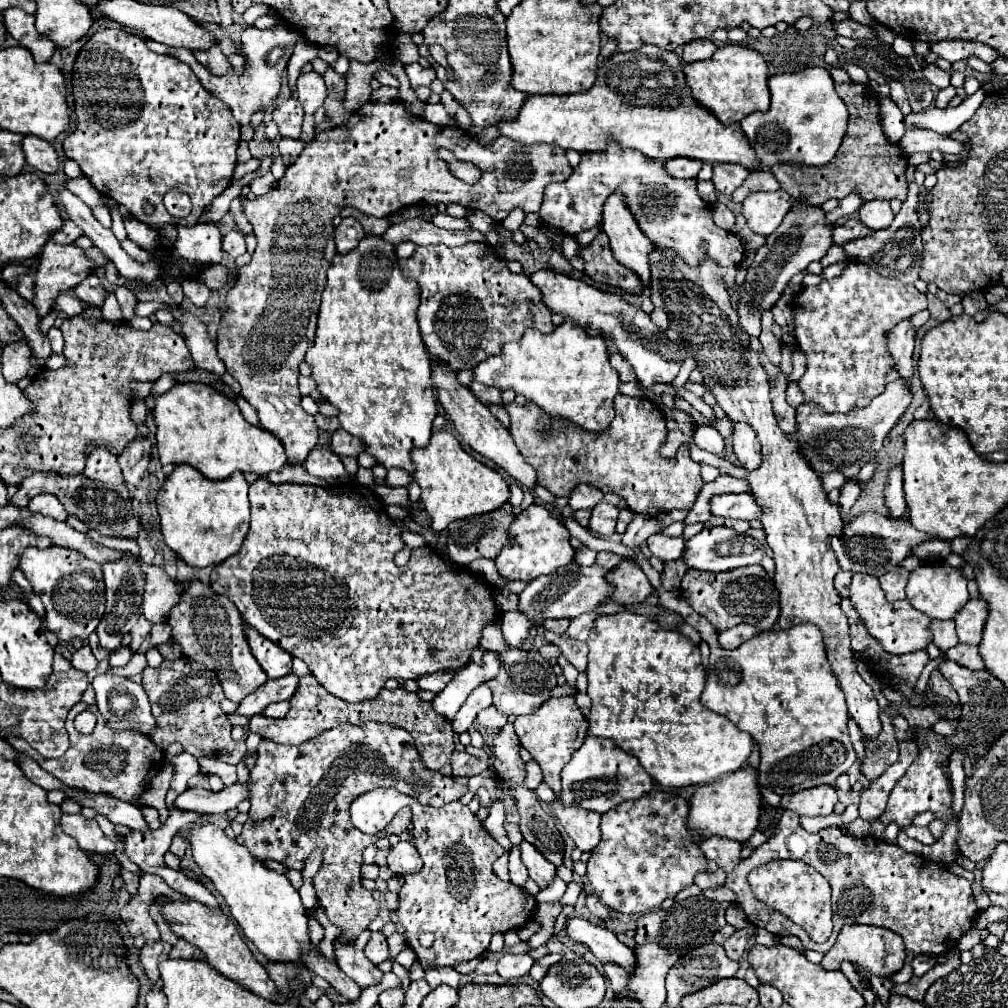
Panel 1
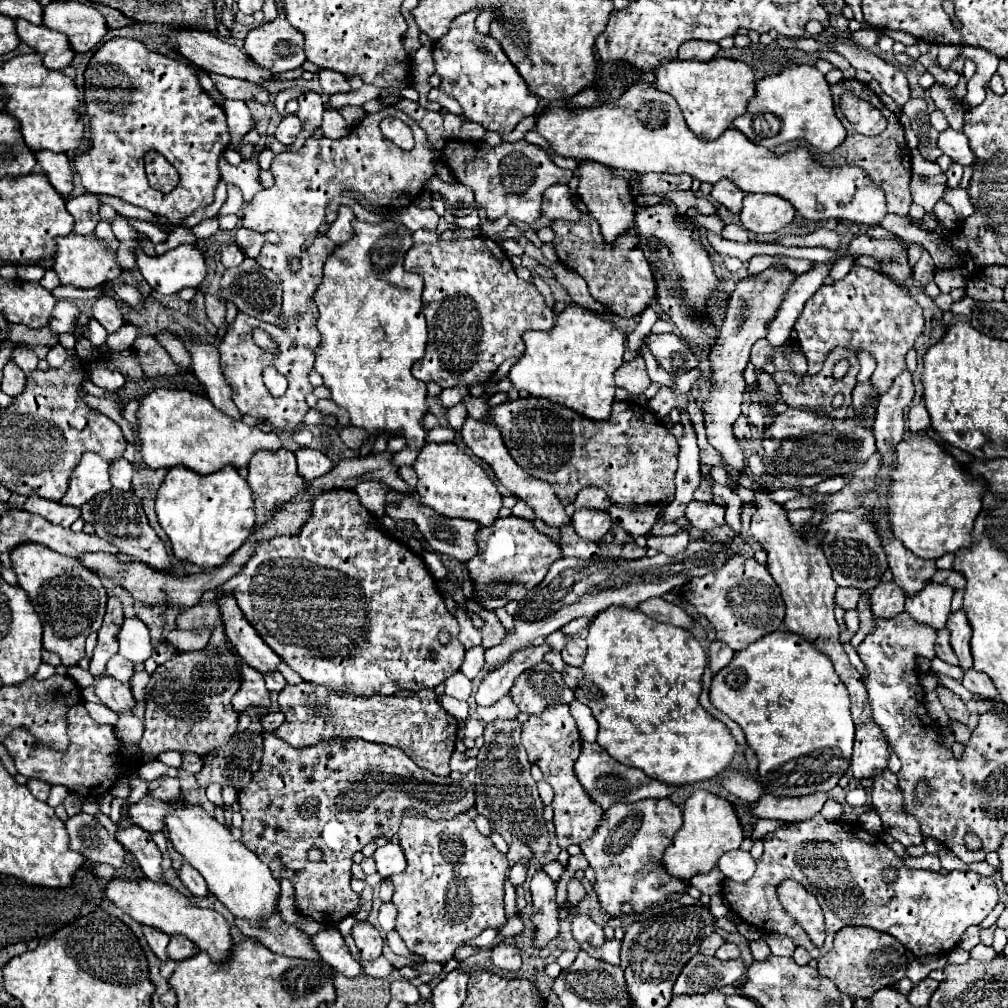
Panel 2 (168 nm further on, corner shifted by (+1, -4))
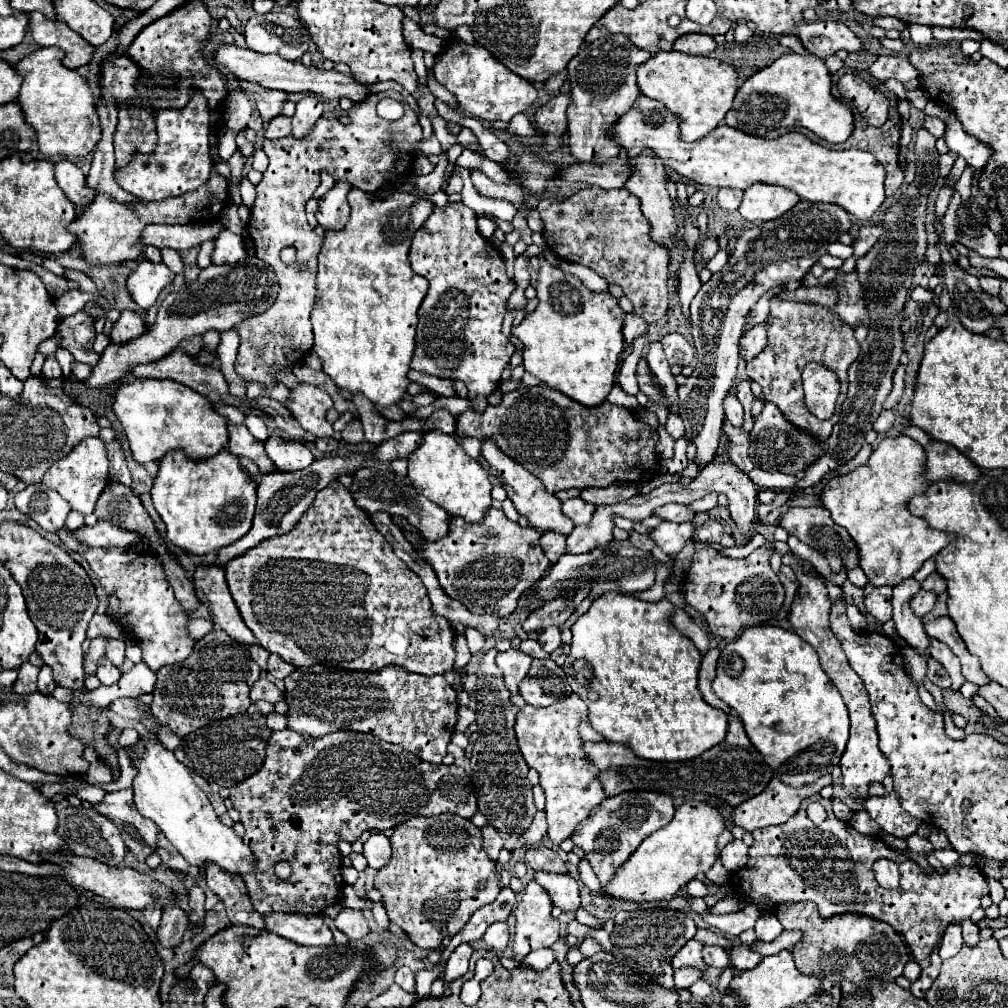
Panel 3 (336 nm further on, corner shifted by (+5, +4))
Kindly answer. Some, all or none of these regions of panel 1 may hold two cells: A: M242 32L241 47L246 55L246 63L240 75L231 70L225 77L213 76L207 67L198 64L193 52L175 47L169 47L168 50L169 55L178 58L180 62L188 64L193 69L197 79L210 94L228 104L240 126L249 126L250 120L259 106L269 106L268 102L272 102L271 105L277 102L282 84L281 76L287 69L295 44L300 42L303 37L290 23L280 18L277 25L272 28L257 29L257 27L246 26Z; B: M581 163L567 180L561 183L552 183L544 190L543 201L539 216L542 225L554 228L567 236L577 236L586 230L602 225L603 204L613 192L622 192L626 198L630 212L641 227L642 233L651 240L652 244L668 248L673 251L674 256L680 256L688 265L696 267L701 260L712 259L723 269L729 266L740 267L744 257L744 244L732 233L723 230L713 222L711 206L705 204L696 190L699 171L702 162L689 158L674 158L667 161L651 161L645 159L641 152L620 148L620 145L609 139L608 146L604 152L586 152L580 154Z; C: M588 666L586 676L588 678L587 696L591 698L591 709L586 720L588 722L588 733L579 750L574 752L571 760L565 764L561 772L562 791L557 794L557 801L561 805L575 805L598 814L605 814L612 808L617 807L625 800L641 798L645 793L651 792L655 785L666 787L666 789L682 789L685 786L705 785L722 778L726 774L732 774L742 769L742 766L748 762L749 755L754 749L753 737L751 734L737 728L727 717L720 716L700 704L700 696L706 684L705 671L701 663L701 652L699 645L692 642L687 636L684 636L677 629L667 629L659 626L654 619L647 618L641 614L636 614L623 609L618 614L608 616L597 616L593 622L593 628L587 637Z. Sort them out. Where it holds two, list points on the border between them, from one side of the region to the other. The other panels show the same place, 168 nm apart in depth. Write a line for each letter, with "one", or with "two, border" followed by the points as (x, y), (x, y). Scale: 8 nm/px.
A: one
B: two, border (664, 161), (665, 170), (673, 177), (692, 178), (695, 180)
C: two, border (588, 733), (610, 738), (618, 747), (630, 753), (656, 784)

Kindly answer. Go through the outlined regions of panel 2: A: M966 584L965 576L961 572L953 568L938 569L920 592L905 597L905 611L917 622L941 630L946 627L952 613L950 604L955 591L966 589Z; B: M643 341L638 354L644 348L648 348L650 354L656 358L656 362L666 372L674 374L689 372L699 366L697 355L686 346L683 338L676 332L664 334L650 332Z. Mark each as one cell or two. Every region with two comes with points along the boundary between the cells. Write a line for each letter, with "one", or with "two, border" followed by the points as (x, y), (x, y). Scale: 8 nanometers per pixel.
A: two, border (930, 579), (940, 583), (947, 583), (954, 591)
B: one

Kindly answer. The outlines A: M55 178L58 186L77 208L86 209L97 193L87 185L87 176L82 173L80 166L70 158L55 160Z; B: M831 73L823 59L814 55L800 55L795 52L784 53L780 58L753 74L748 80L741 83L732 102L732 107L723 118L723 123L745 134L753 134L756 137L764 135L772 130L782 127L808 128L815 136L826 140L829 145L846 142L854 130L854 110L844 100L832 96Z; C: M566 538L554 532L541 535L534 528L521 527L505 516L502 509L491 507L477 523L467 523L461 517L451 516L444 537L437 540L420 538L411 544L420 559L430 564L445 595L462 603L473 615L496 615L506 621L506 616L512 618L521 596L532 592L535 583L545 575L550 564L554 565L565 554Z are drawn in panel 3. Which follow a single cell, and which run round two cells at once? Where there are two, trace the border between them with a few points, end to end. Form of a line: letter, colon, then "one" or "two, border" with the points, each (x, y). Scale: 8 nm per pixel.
A: one
B: one
C: two, border (541, 535), (538, 542), (539, 545), (545, 557), (551, 563)

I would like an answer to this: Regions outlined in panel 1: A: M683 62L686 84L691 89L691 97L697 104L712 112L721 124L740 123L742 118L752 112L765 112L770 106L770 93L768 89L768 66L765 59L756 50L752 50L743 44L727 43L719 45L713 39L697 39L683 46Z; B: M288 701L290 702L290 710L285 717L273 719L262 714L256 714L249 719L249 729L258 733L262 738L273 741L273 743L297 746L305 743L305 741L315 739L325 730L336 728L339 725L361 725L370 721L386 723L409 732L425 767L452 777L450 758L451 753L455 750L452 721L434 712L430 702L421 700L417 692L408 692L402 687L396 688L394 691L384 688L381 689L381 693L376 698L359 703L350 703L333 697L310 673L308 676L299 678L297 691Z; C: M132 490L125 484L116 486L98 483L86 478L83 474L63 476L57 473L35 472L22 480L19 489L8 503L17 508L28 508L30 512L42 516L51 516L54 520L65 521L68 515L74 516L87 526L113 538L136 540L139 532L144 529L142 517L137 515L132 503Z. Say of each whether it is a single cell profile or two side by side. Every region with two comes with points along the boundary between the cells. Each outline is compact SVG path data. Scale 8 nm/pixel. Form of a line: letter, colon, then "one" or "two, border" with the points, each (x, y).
A: two, border (719, 45), (710, 57), (686, 64)
B: one
C: two, border (28, 507), (28, 502), (37, 493), (45, 491), (52, 493), (68, 514)

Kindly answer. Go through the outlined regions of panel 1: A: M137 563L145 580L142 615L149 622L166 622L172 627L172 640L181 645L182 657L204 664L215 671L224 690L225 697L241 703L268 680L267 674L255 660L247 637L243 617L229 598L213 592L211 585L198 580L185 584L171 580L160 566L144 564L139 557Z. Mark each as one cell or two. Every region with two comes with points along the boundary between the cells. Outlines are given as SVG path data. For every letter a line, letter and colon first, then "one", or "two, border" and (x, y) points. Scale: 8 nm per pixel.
A: two, border (184, 584), (180, 599), (170, 610), (166, 618), (167, 620)

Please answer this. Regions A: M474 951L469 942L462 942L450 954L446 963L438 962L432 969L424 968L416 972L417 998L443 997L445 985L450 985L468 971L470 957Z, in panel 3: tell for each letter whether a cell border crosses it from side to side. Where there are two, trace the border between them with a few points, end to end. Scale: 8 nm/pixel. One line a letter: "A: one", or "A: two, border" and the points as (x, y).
A: two, border (445, 963), (441, 976), (431, 985), (431, 996)

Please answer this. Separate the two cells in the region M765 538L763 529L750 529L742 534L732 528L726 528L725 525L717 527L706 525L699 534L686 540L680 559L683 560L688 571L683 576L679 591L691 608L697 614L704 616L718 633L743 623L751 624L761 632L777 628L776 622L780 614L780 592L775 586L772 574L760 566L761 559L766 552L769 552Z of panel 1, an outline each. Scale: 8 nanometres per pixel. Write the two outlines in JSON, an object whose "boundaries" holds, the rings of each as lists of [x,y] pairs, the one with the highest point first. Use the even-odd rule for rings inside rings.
{"boundaries":[[[[706,525],[699,534],[686,540],[680,559],[683,560],[688,570],[710,573],[726,572],[740,567],[760,564],[763,556],[766,552],[769,552],[765,538],[763,529],[750,529],[742,534],[732,528],[726,528],[725,525],[717,527]]],[[[760,564],[736,568],[726,572],[710,573],[688,570],[680,583],[680,593],[697,614],[704,616],[717,632],[741,624],[751,624],[761,632],[777,628],[780,614],[780,592]]]]}

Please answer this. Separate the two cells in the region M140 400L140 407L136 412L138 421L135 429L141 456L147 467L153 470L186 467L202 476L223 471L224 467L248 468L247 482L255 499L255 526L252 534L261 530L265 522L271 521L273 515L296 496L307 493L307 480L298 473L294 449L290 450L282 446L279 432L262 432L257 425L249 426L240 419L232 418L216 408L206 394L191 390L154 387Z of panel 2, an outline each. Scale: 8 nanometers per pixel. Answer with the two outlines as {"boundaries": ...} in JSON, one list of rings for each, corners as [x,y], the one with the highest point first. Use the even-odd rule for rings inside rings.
{"boundaries":[[[[154,387],[140,400],[140,407],[136,412],[138,418],[135,425],[136,438],[144,463],[153,470],[186,467],[202,476],[212,475],[214,472],[223,471],[224,467],[247,468],[251,458],[261,451],[278,452],[283,448],[279,432],[262,432],[257,425],[249,426],[240,419],[224,414],[204,393],[170,387]]],[[[283,447],[278,452],[261,451],[251,458],[251,463],[247,468],[249,472],[247,482],[255,499],[255,526],[252,534],[256,534],[263,528],[265,522],[271,521],[279,509],[288,505],[288,502],[291,502],[296,496],[307,493],[308,487],[307,480],[304,480],[298,473],[294,449]]]]}

